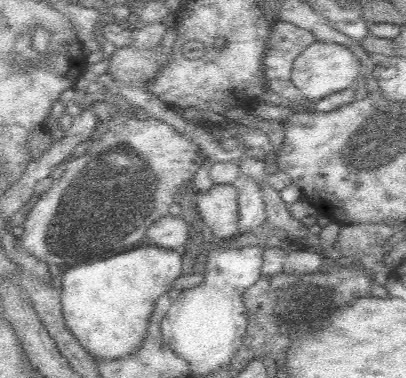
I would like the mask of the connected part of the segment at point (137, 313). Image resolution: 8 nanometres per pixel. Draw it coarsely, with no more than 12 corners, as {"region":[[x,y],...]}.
{"region":[[148,245],[64,273],[88,355],[132,355],[184,259]]}

